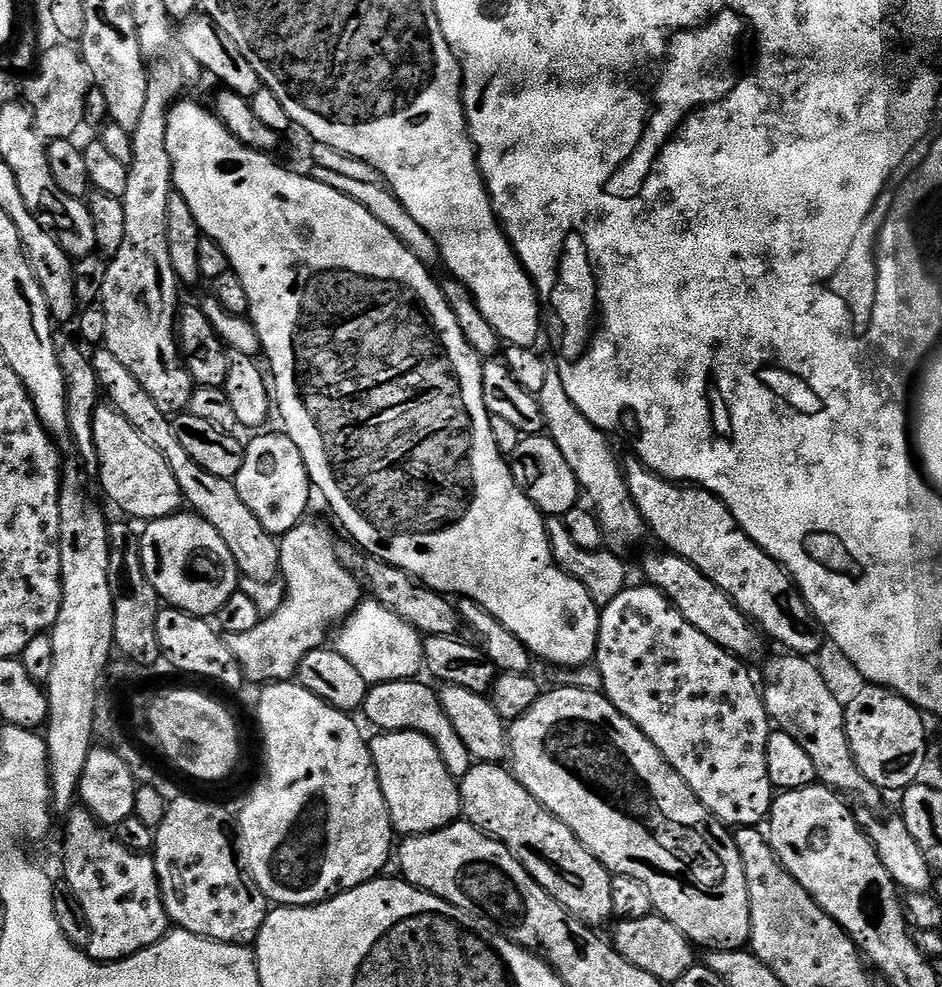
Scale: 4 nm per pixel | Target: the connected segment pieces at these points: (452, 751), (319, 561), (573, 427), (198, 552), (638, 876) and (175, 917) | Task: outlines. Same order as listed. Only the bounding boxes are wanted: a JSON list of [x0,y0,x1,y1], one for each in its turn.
[[362,680,474,782],[227,522,362,686],[538,366,646,549],[139,510,242,617],[508,686,751,950],[154,796,270,946]]

